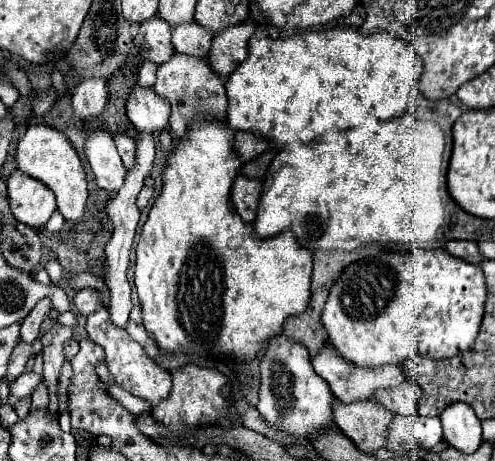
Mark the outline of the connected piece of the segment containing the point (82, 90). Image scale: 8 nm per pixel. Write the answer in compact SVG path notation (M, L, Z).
M83 78L71 94L73 110L81 120L89 120L103 112L107 102L107 86L105 80L99 78Z

